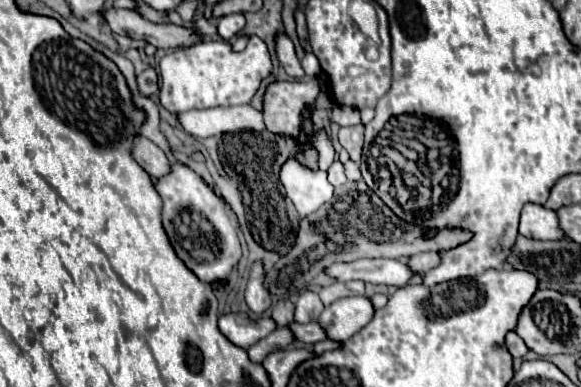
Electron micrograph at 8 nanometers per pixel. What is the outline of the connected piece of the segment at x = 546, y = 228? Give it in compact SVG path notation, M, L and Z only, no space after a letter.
M527 203L523 207L519 235L529 239L549 239L549 241L559 241L565 237L565 233L561 233L557 213L535 203Z

